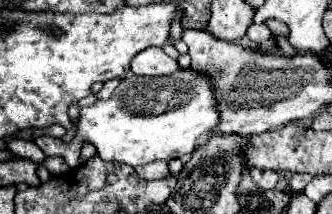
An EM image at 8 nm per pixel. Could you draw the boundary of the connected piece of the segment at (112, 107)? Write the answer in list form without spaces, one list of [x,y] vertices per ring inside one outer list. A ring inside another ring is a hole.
[[[181,68],[175,74],[167,76],[127,76],[117,88],[115,94],[109,100],[99,100],[93,106],[81,108],[79,122],[77,122],[77,134],[69,144],[65,144],[62,139],[51,136],[40,136],[35,139],[35,143],[45,150],[47,156],[67,156],[69,152],[79,152],[83,142],[91,142],[99,156],[103,160],[121,160],[131,166],[141,166],[147,162],[155,160],[173,160],[187,156],[195,150],[197,140],[211,132],[219,122],[219,110],[217,110],[217,100],[215,100],[215,88],[211,80],[205,74],[193,72],[191,68]]]

